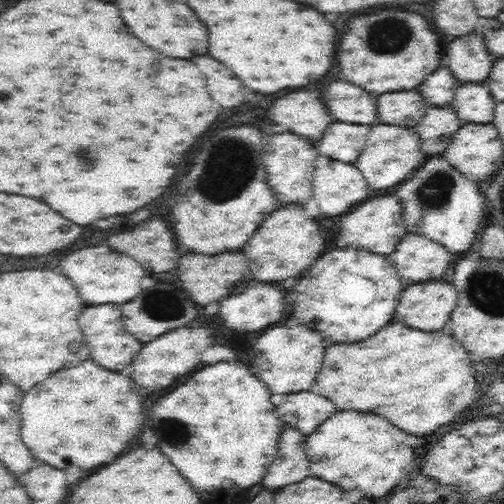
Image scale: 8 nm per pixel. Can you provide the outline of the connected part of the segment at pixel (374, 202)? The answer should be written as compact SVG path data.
M380 194L374 198L366 198L362 203L355 204L342 216L342 234L356 244L364 245L366 248L374 248L374 252L390 253L402 240L407 232L408 221L404 217L404 209L399 196L394 194Z

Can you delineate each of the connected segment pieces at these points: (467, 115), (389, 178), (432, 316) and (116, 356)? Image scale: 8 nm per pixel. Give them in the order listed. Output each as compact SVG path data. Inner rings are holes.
M484 79L459 83L450 105L462 122L485 123L494 119L496 103L490 84Z
M378 121L368 127L364 148L354 163L362 171L371 191L374 188L388 188L400 184L424 162L424 143L420 133L413 127L396 124L394 121Z
M446 278L406 283L394 312L396 320L426 330L447 327L458 301L458 291Z
M100 303L86 306L78 314L78 320L86 332L86 340L90 344L90 354L94 360L98 360L98 364L106 364L106 368L118 368L118 370L130 368L140 352L143 342L126 329L118 304Z

